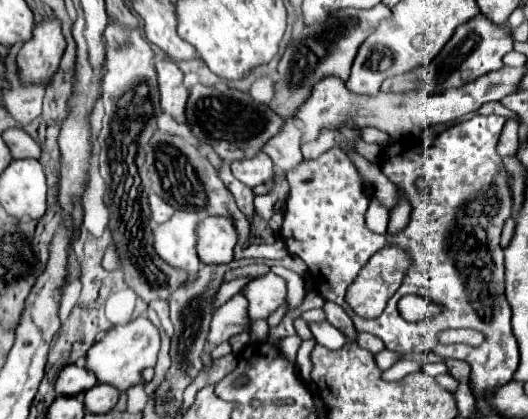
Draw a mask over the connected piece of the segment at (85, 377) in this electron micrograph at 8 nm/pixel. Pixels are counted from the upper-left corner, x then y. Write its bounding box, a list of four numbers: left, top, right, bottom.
[56,364,98,396]

